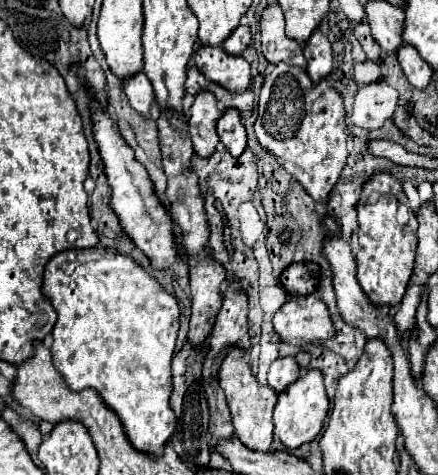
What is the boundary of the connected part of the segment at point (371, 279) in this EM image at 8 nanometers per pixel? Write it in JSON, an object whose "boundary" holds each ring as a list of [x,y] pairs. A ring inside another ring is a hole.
{"boundary":[[[379,172],[365,182],[365,188],[357,204],[361,244],[361,250],[357,254],[357,280],[361,282],[361,288],[375,306],[399,304],[405,296],[413,272],[413,262],[417,254],[417,228],[411,224],[401,226],[397,222],[395,214],[399,204],[407,204],[407,196],[403,194],[401,182],[387,172]]]}

